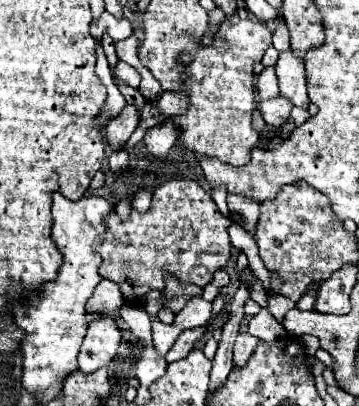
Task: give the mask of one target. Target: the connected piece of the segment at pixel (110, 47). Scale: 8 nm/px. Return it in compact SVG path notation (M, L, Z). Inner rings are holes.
M103 36L103 42L101 42L103 50L105 50L105 56L109 60L109 66L111 68L111 74L114 75L115 62L117 62L117 54L115 54L115 42L109 38L109 36Z

